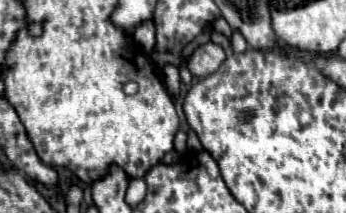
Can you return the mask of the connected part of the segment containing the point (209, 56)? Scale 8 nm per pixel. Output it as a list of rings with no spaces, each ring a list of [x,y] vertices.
[[[206,43],[194,51],[194,55],[188,61],[188,69],[192,71],[194,77],[206,77],[214,73],[224,59],[226,59],[226,53],[220,45]]]

